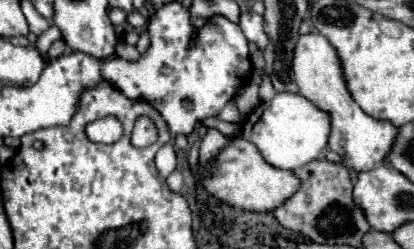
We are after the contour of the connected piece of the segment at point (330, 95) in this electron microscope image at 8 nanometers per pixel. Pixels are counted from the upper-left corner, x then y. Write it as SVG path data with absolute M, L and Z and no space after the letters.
M308 33L298 39L294 51L294 75L300 87L300 95L304 95L320 109L330 113L332 133L330 133L328 147L342 157L342 165L346 165L356 173L362 173L386 161L386 157L392 151L392 143L396 139L398 127L394 127L390 121L382 121L382 119L374 119L372 115L366 115L360 109L360 105L352 99L344 81L340 57L336 49L328 43L328 39L324 39L318 33Z

